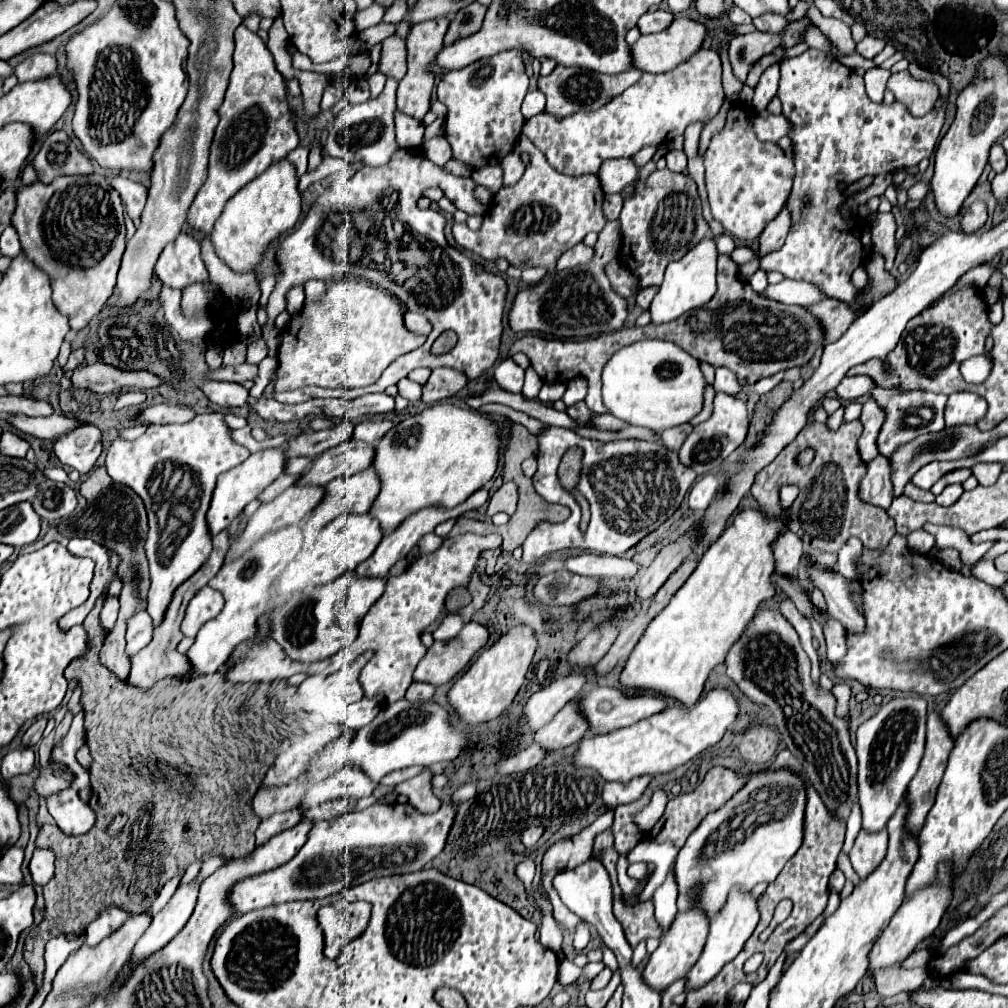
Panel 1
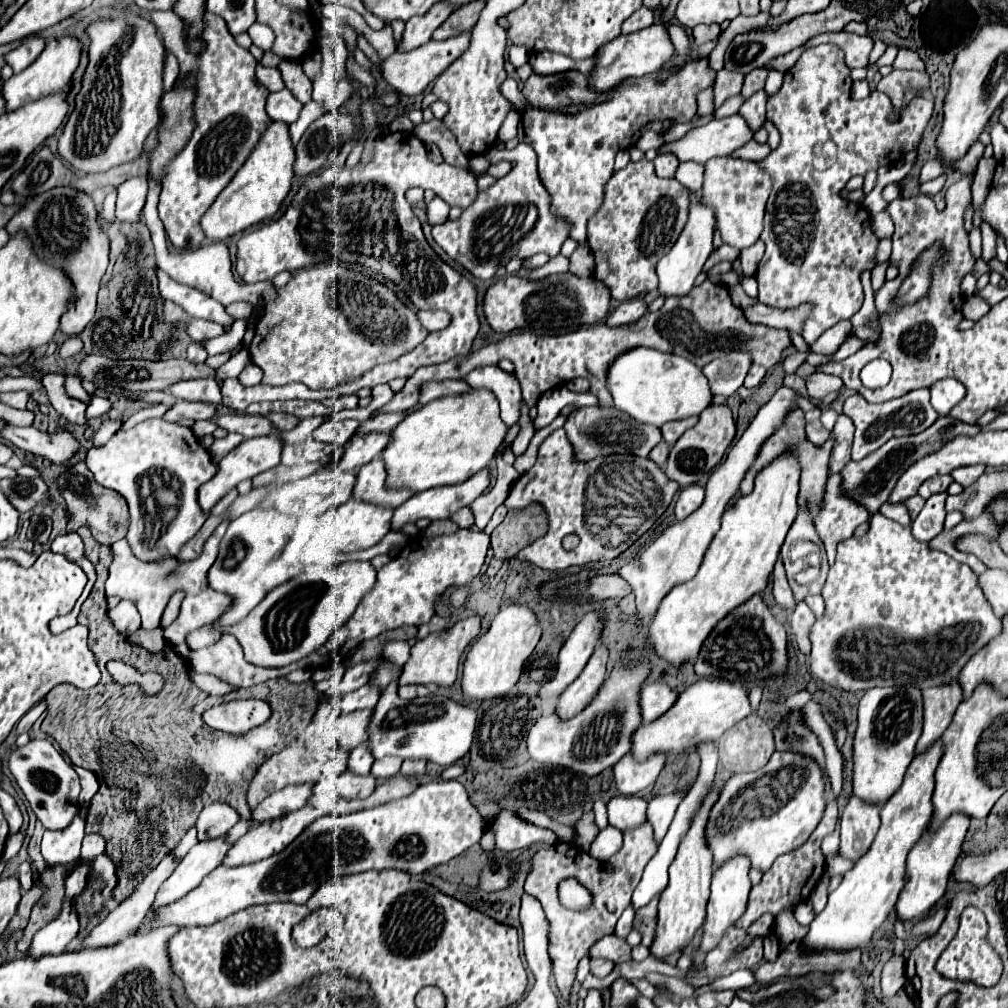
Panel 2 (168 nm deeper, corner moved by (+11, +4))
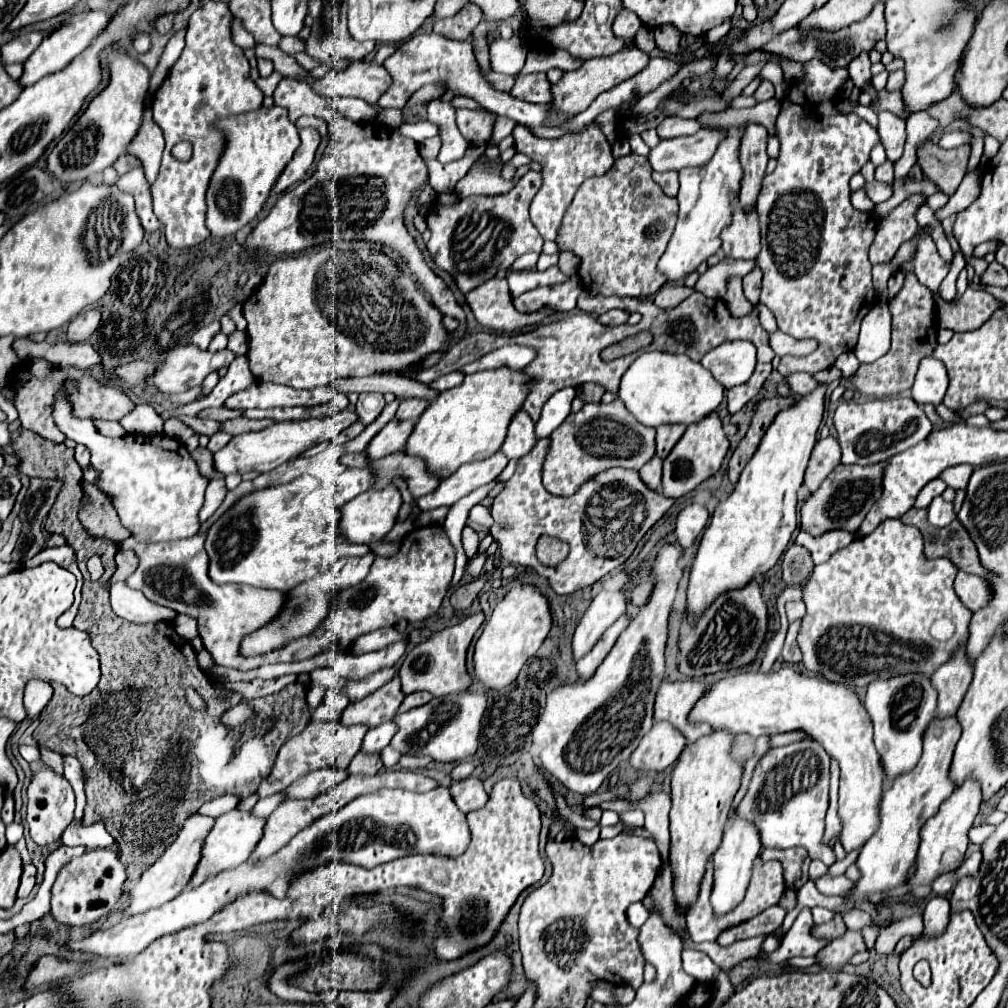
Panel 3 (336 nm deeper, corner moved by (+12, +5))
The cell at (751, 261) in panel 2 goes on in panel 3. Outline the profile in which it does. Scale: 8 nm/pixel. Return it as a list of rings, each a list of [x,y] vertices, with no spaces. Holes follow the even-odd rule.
[[[754,266],[754,270],[744,276],[744,296],[746,296],[752,304],[758,302],[758,296],[760,296],[760,280],[762,280],[762,270],[760,270],[760,266]]]

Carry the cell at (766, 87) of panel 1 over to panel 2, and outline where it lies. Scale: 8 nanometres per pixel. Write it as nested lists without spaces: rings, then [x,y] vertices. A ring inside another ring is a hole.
[[[757,91],[739,109],[739,115],[745,117],[745,121],[749,123],[749,129],[753,133],[757,133],[763,127],[763,123],[765,123],[765,101],[767,101],[765,91]]]

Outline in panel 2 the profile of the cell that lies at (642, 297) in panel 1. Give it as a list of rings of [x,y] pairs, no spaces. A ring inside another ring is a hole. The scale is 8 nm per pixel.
[[[637,297],[637,299],[631,299],[631,301],[625,301],[621,303],[613,313],[609,313],[609,317],[605,319],[605,323],[609,327],[615,327],[615,325],[627,325],[627,323],[635,323],[641,315],[645,313],[645,305],[643,305],[643,299]]]

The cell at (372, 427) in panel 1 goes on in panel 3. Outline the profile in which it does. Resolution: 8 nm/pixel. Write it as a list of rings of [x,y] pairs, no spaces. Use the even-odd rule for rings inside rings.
[[[404,400],[400,402],[398,406],[398,412],[396,412],[396,420],[416,420],[424,408],[428,406],[430,402],[424,402],[424,400]]]

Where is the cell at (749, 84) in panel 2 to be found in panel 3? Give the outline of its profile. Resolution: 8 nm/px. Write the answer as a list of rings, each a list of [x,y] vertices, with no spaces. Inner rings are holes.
[[[762,80],[762,82],[760,82],[760,86],[758,86],[758,90],[754,92],[754,98],[756,98],[756,102],[768,100],[768,98],[772,98],[772,96],[774,96],[774,86],[772,86],[772,82],[768,82],[768,80]]]

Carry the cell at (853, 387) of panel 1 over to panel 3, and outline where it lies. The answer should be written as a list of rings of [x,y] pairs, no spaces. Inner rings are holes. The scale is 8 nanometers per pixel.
[[[792,374],[792,376],[788,376],[788,384],[790,384],[792,392],[796,392],[800,396],[818,388],[818,382],[810,374]]]

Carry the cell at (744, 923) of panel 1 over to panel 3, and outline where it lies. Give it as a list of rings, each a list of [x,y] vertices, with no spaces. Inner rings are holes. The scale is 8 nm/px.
[[[734,820],[732,826],[724,830],[724,840],[712,856],[712,860],[714,860],[714,886],[710,892],[710,904],[712,904],[714,916],[728,914],[730,910],[734,910],[740,904],[740,900],[744,900],[750,876],[752,876],[752,864],[758,854],[760,854],[758,828],[752,822]]]

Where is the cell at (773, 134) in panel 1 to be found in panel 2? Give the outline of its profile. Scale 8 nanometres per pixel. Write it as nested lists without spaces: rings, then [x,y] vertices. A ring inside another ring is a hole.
[[[731,115],[713,119],[707,125],[691,129],[685,137],[661,145],[659,153],[673,153],[681,163],[705,163],[713,157],[725,157],[751,141],[753,133],[743,117]]]

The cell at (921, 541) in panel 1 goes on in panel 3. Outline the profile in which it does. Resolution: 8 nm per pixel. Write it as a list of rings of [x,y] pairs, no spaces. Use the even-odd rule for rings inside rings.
[[[936,496],[930,506],[926,508],[928,512],[928,522],[936,528],[944,528],[948,526],[956,516],[954,516],[954,510],[952,510],[952,504],[950,502],[944,502],[940,496]]]

